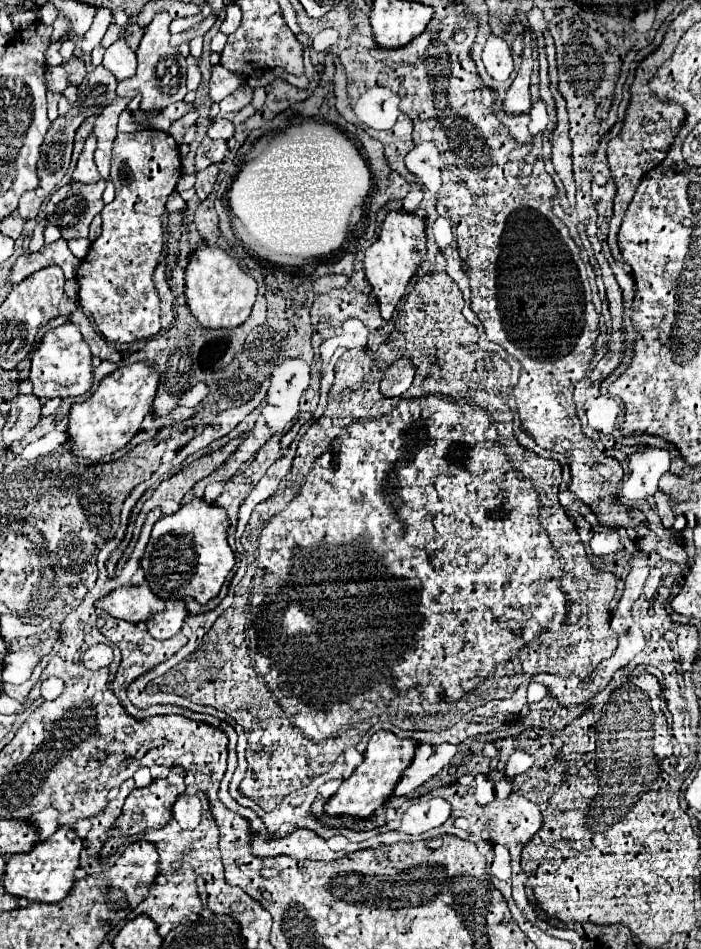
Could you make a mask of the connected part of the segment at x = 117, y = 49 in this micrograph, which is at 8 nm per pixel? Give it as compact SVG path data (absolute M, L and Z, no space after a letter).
M116 41L106 49L102 63L108 71L112 71L122 81L122 79L134 77L136 53L130 47L126 47L126 41Z

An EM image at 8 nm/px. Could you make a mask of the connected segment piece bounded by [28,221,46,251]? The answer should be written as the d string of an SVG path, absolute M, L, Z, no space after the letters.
M44 221L36 225L36 229L34 229L34 235L32 235L32 239L30 239L30 245L28 245L28 251L38 251L38 249L44 245L44 237L42 237L42 231L44 231L44 227L46 227L46 223L44 223Z

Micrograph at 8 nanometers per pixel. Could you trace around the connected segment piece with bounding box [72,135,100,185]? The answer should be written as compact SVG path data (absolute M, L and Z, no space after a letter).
M90 135L84 143L84 149L80 153L80 159L76 163L76 169L72 173L72 181L78 181L78 183L96 183L100 179L100 173L96 169L96 163L94 163L94 149L96 149L96 137Z

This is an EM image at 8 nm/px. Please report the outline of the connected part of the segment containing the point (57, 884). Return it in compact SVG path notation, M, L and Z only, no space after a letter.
M66 825L58 827L58 831L48 841L38 841L32 851L10 855L2 881L6 891L16 897L26 897L40 903L58 903L74 887L74 871L80 867L82 847L82 839L74 829Z

